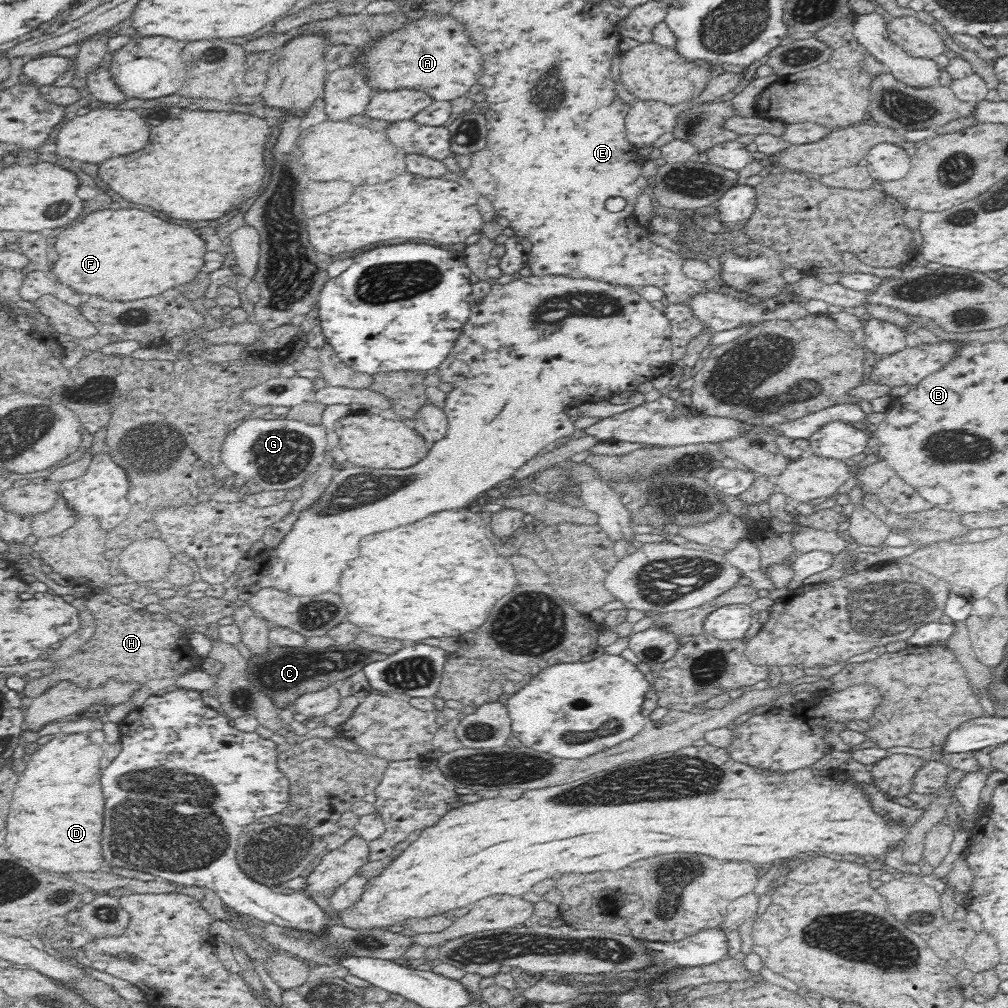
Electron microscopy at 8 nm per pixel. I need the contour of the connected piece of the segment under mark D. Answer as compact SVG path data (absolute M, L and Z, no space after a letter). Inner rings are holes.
M87 732L60 733L30 756L6 820L6 848L12 856L52 872L72 872L72 868L92 872L106 864L100 850L104 796L98 764L105 750L106 745L92 741Z

